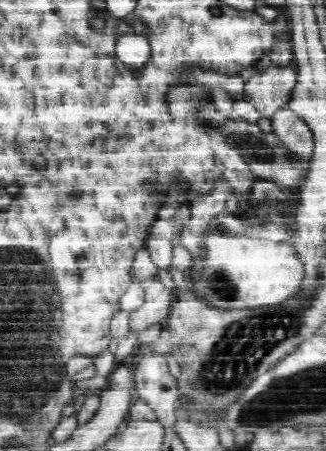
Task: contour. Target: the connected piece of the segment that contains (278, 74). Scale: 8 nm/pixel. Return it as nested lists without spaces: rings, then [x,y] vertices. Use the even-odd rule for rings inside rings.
[[[275,66],[244,81],[242,92],[262,118],[270,118],[282,109],[289,108],[296,83],[297,76],[293,69]]]

